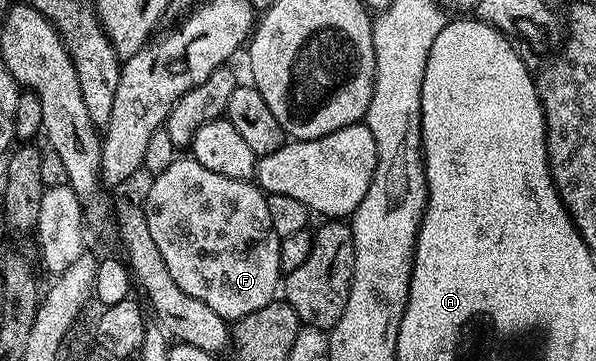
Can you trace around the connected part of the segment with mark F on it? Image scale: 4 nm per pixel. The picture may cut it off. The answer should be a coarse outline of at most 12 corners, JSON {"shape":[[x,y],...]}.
{"shape":[[176,158],[141,200],[165,267],[234,322],[276,299],[258,183]]}

